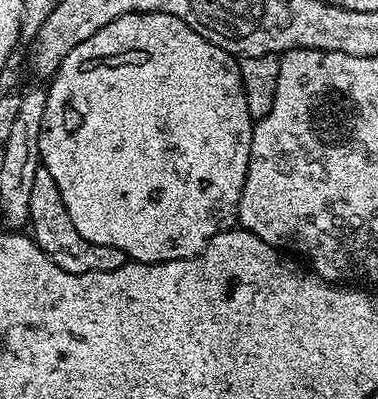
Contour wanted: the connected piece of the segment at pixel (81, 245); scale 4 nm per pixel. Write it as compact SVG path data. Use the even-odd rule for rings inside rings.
M39 168L37 176L33 179L33 192L29 198L29 233L34 241L41 247L41 251L61 271L70 273L96 273L97 271L113 271L117 267L128 264L128 257L117 247L105 247L101 243L89 243L73 227L73 219L69 219L69 211L65 211L65 203L61 199L61 191L57 191L57 183L53 183L53 175L49 171Z

